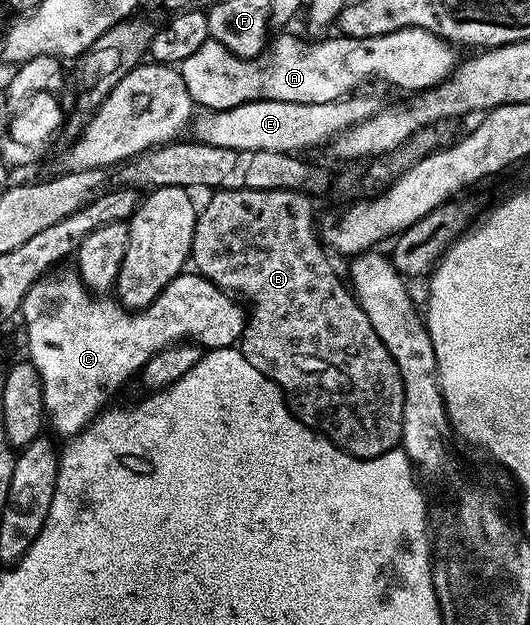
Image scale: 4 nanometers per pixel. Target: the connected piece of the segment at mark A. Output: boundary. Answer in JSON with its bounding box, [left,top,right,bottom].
[179,27,459,111]

